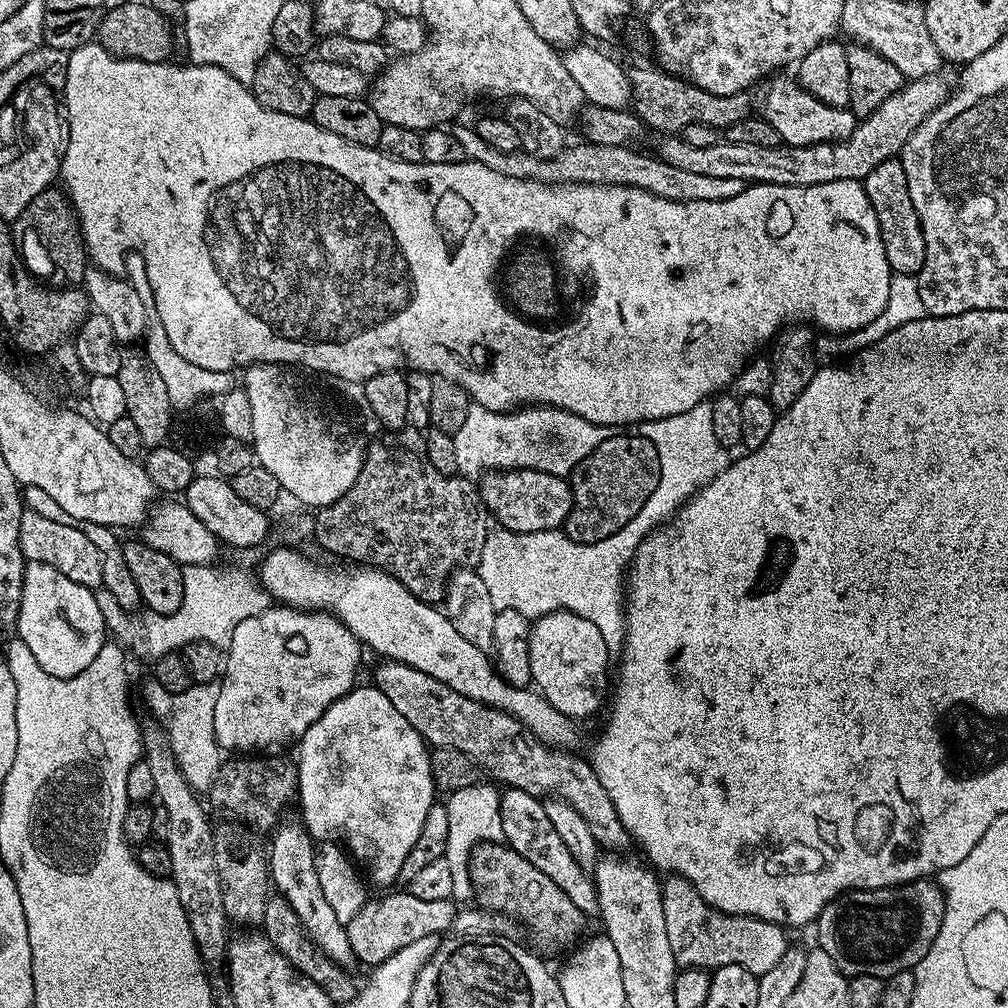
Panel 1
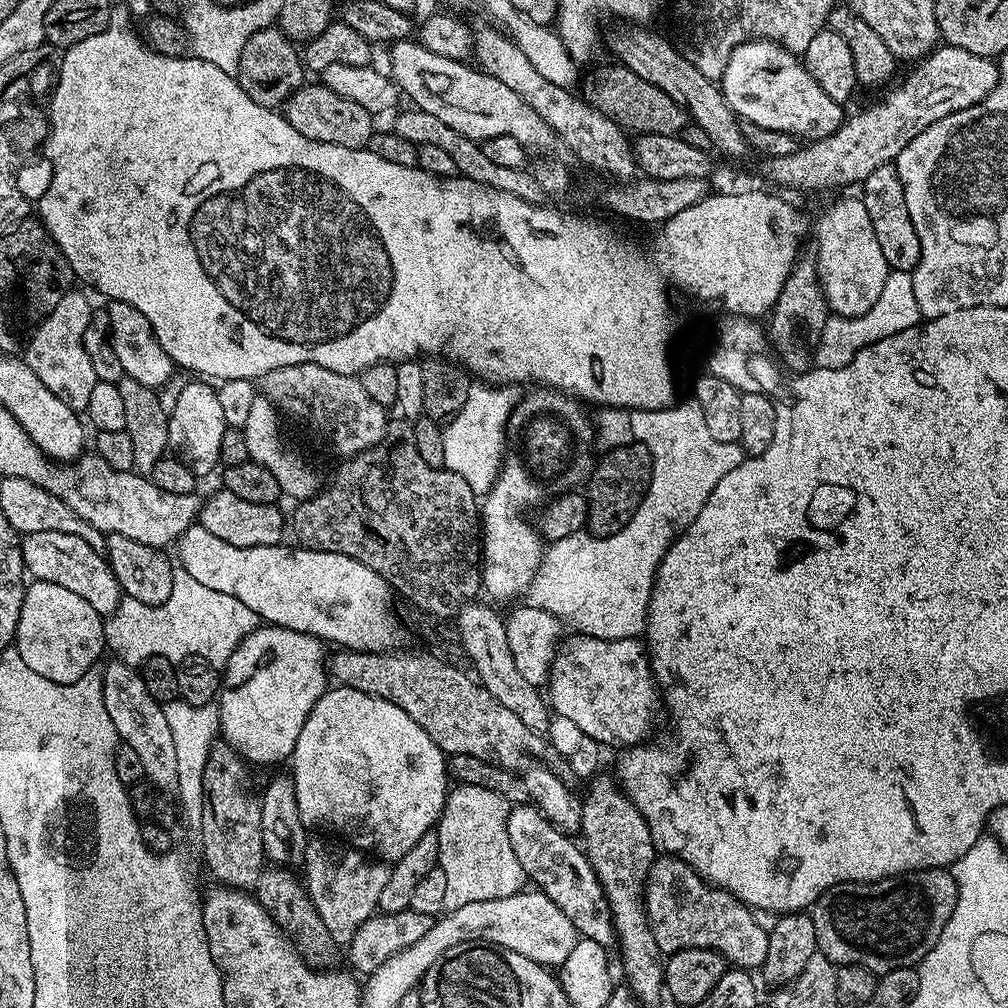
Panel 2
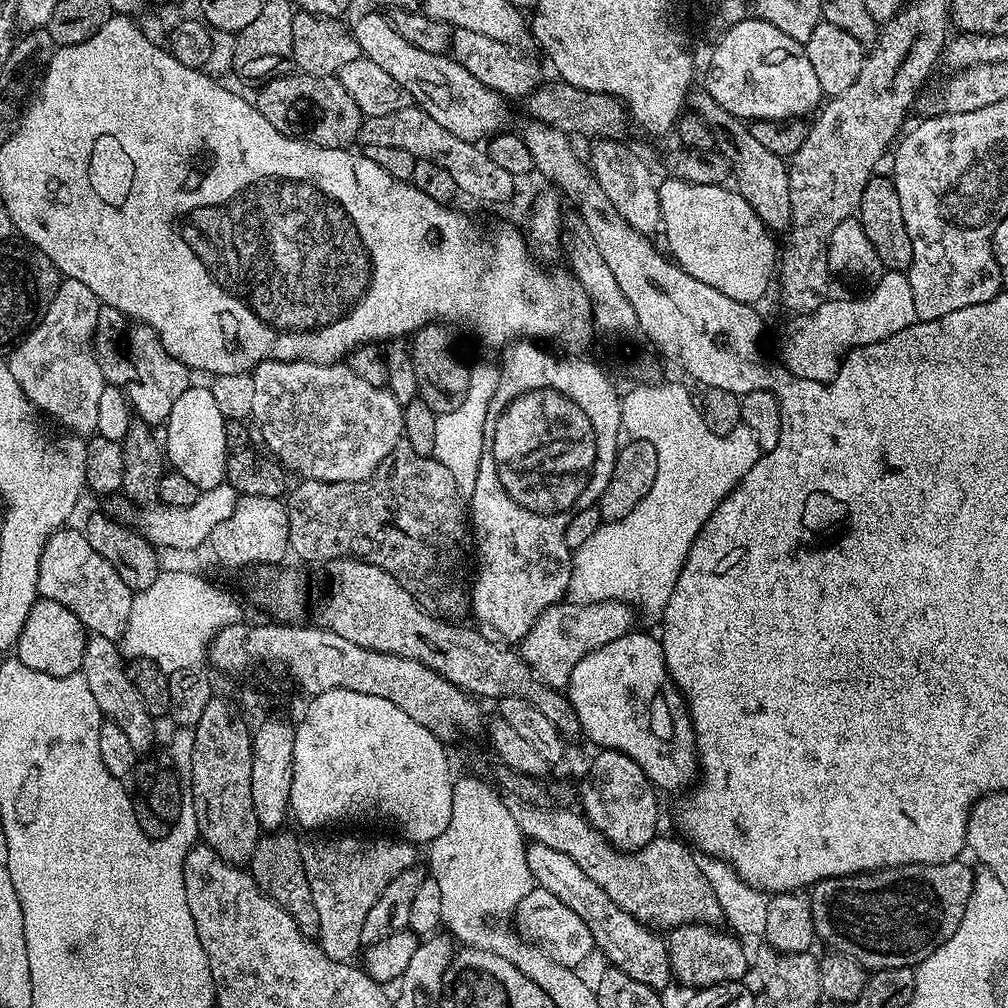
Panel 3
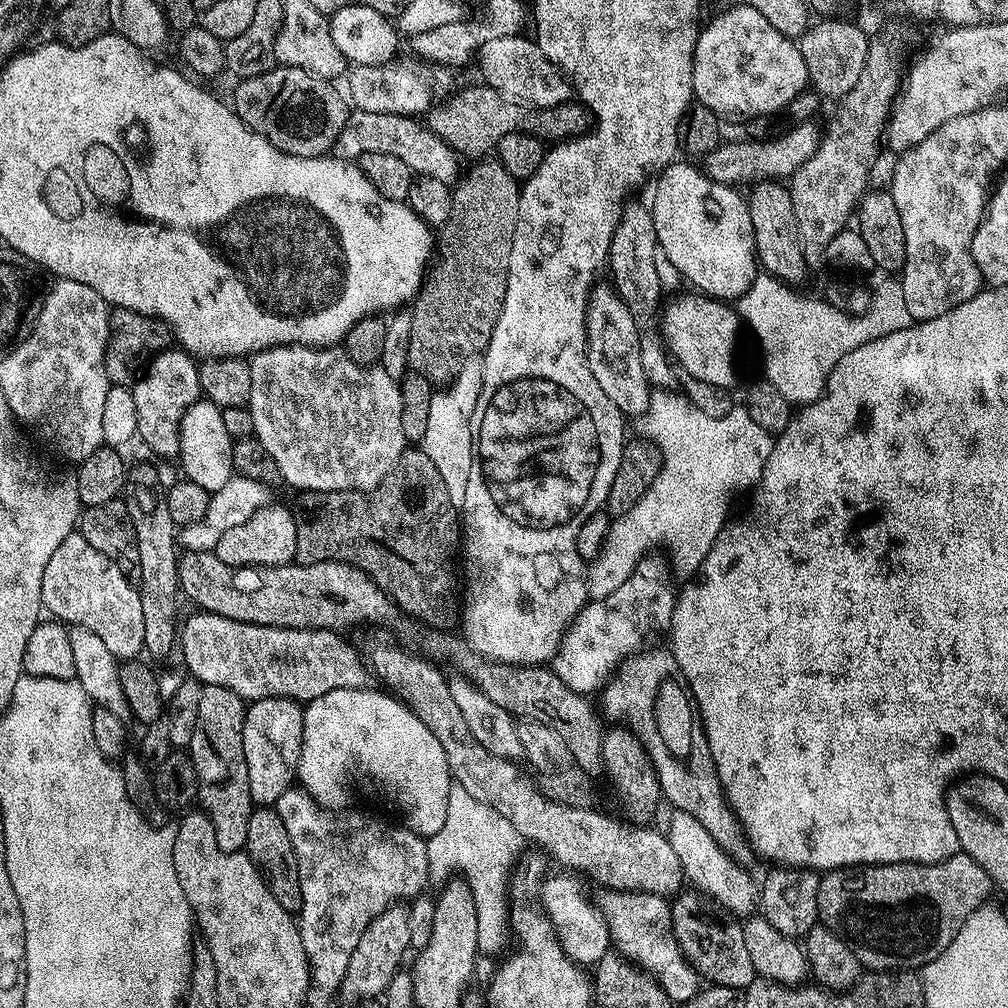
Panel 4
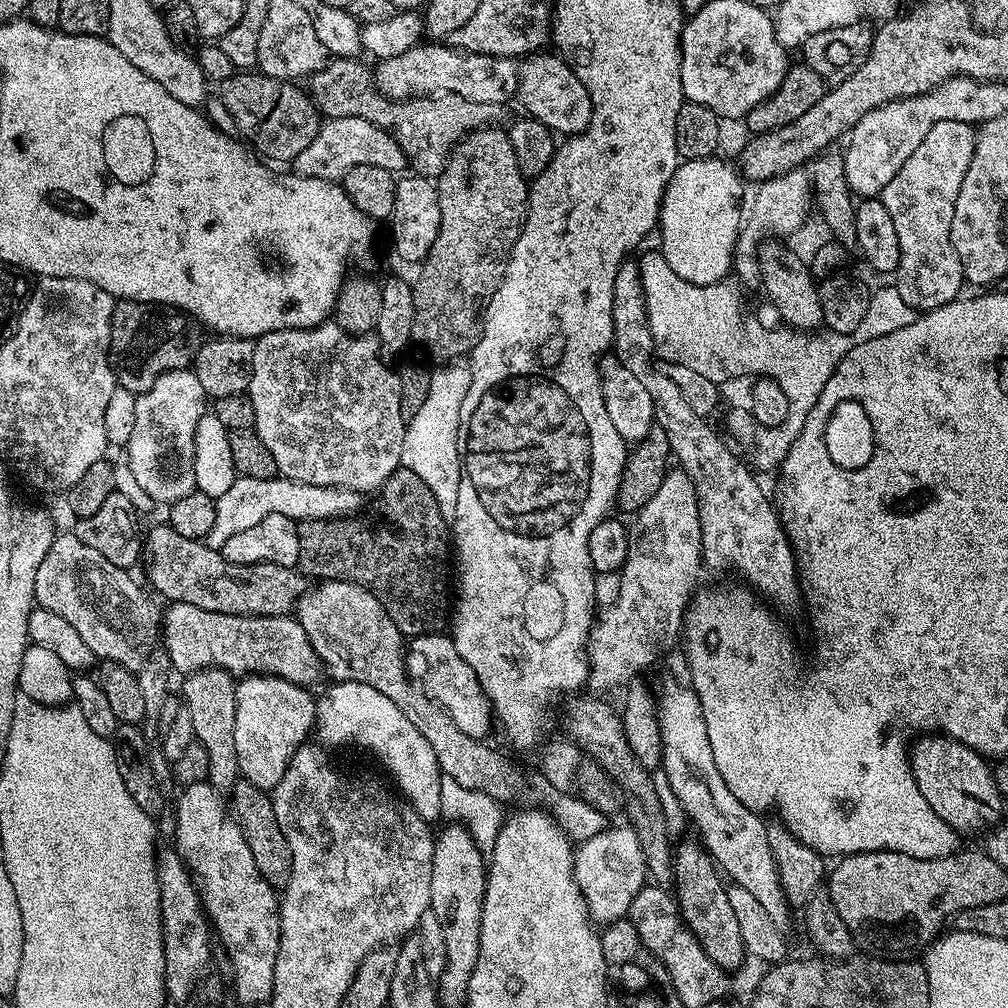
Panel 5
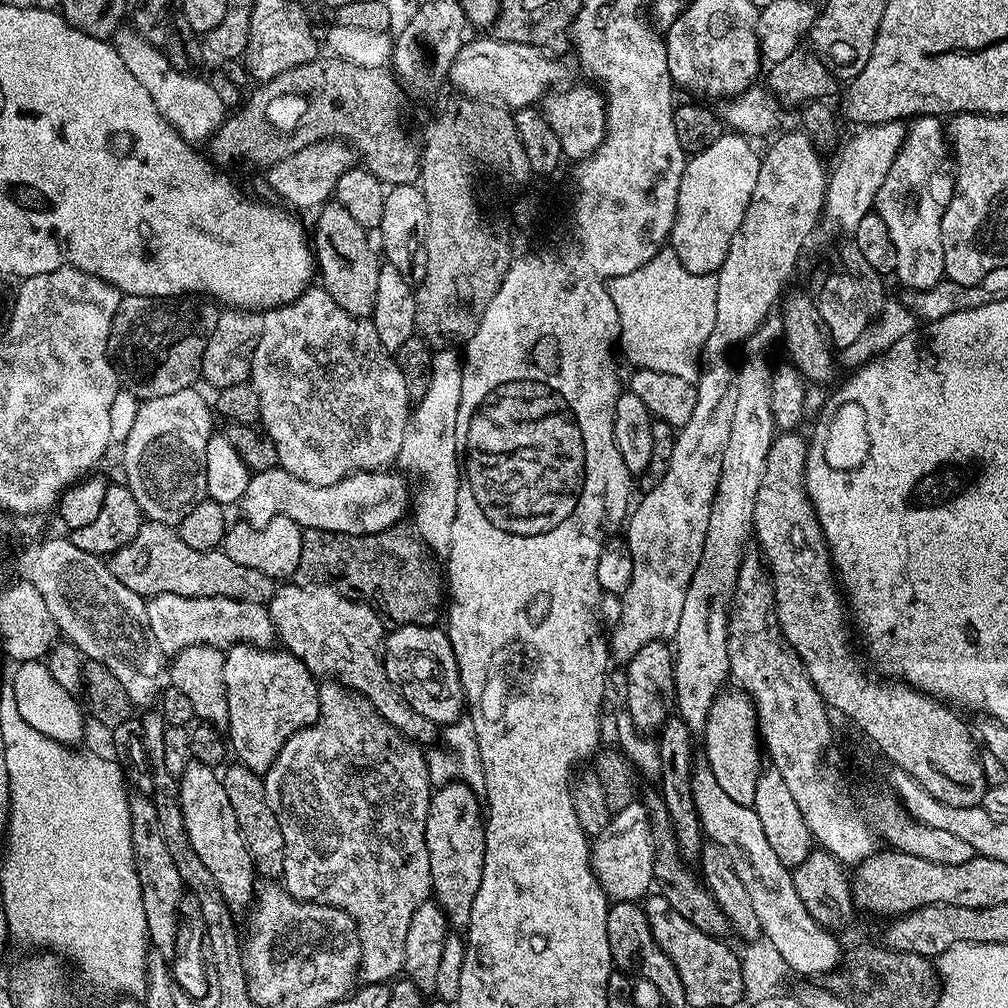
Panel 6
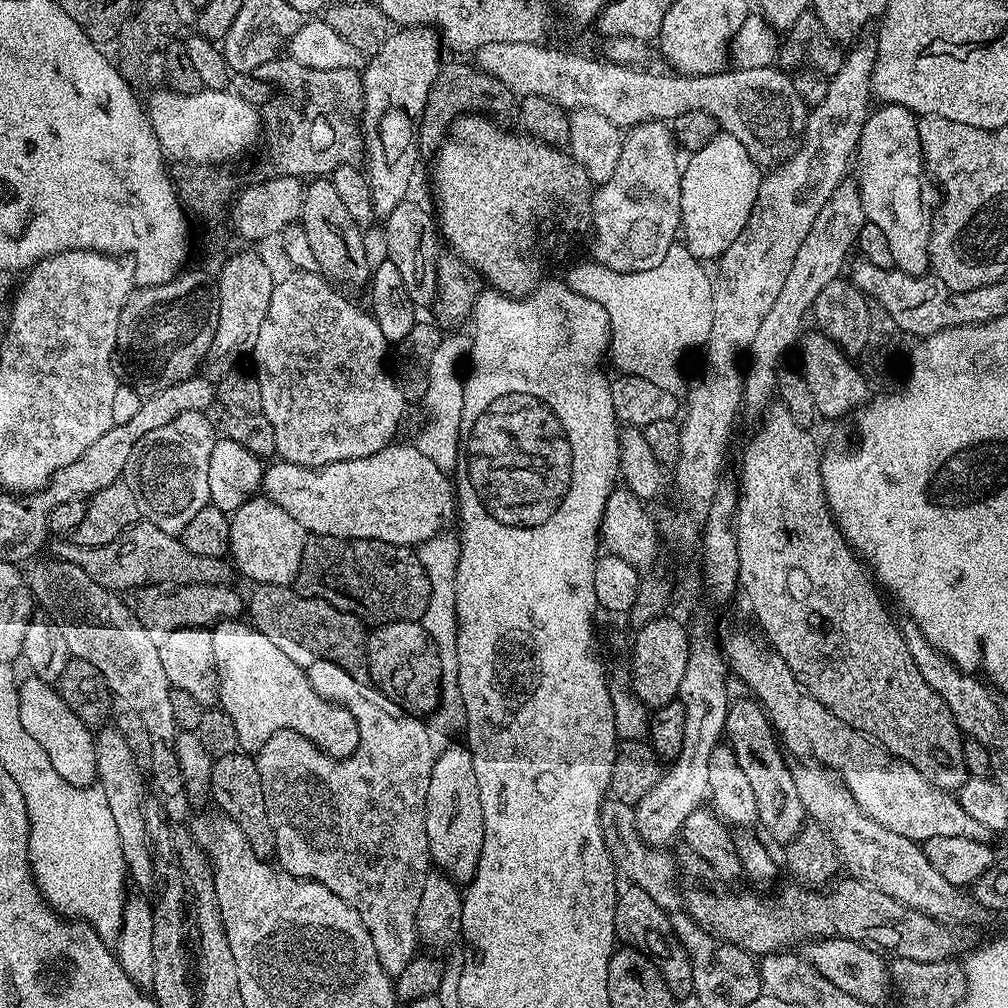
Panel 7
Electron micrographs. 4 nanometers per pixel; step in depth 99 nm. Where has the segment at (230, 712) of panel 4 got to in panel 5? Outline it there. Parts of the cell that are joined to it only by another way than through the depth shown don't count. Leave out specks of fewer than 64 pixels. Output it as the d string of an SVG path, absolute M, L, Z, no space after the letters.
M203 668L197 672L190 672L183 677L183 680L184 696L182 695L182 700L186 705L186 711L190 714L190 722L194 722L195 743L202 745L206 750L206 758L208 759L207 783L213 784L221 794L231 793L237 780L241 779L238 753L234 751L234 710L236 709L237 681L231 672L221 668Z

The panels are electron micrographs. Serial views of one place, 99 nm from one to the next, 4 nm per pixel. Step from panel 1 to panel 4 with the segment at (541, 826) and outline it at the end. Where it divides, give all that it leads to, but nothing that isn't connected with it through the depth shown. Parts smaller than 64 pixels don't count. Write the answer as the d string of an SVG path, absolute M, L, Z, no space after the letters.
M603 891L598 907L606 918L612 944L620 955L631 960L643 972L649 972L666 990L673 1005L682 1006L702 991L702 981L694 966L682 954L678 938L674 938L672 906L665 897L653 892Z

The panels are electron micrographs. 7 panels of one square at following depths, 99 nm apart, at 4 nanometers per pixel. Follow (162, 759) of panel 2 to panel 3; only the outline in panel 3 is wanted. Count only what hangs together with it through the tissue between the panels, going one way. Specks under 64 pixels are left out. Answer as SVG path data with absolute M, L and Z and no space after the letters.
M89 635L84 651L82 674L103 715L113 720L126 733L126 738L130 738L130 746L134 746L138 754L151 753L148 751L156 740L156 728L152 725L155 724L154 718L146 710L142 698L138 698L138 690L134 690L132 680L128 676L126 657L119 643L110 638Z

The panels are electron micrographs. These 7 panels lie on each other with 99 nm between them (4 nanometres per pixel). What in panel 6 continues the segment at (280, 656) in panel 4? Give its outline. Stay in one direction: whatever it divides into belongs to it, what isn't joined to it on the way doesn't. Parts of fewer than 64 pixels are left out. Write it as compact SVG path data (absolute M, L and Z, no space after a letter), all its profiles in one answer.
M158 594L147 597L146 618L150 622L150 630L164 651L165 657L171 658L176 653L186 650L186 646L210 646L227 650L234 644L250 644L254 648L271 649L278 637L274 622L268 614L267 607L258 602L246 602L234 598L182 598L182 594Z

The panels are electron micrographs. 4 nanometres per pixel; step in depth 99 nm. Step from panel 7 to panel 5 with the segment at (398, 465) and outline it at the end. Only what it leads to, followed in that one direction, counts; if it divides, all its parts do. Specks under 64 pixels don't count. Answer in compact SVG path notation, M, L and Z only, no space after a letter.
M237 476L234 486L216 500L214 527L210 529L207 543L211 548L221 548L234 534L262 522L270 514L282 514L297 522L302 520L339 520L352 518L364 504L365 497L349 488L327 488L313 484L300 484L297 480L277 478L246 478Z

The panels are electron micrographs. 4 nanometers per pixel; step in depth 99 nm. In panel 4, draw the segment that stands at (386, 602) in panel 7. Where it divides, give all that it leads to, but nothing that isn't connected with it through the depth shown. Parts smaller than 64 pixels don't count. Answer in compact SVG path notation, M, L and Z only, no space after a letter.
M406 450L398 462L368 492L306 492L294 504L296 513L296 559L298 564L341 560L361 568L387 592L397 609L404 608L411 619L429 628L452 630L462 620L462 600L458 595L458 549L462 544L462 524L452 495L442 482L442 474L423 450Z

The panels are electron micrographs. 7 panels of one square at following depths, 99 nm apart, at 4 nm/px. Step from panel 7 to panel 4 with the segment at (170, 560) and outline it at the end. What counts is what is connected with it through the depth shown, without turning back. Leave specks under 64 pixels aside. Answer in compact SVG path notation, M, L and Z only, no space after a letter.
M185 551L179 557L176 565L176 579L180 582L180 592L188 595L196 603L197 609L205 612L213 612L222 618L230 618L238 622L247 624L257 624L258 626L278 626L279 628L323 628L325 630L341 630L340 628L352 628L355 624L392 624L398 615L398 609L392 602L391 596L381 590L374 581L370 579L361 568L356 568L352 564L347 564L341 560L323 560L313 564L283 564L282 566L258 566L257 568L228 568L222 558L216 556L215 551L211 552L190 552Z

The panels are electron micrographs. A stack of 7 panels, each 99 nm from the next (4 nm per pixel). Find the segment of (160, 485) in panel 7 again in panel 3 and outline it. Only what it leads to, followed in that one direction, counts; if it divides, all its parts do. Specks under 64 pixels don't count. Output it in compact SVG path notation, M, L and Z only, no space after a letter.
M136 322L127 329L126 351L128 359L132 361L134 373L134 379L126 389L133 413L149 426L163 425L170 410L174 410L174 402L178 402L182 390L190 386L190 370L182 362L178 362L178 358L174 358L166 350L166 346L162 346L160 335L149 324Z

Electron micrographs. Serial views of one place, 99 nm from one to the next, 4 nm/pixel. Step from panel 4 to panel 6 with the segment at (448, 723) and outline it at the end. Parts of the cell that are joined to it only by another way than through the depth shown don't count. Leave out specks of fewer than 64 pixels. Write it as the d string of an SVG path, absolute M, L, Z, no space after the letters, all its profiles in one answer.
M295 582L281 583L273 591L266 607L276 627L279 643L298 657L313 676L335 678L353 692L366 697L372 709L409 740L428 746L435 738L438 726L411 708L401 698L400 690L388 680L382 659L386 624L376 609L362 600L351 600L325 584L305 586Z

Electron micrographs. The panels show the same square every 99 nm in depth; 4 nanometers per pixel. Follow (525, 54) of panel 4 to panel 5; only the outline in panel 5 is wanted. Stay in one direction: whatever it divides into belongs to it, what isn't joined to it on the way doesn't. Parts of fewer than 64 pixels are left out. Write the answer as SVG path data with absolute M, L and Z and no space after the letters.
M529 54L519 61L516 70L515 99L525 108L531 119L542 122L554 134L567 138L585 132L590 126L592 103L586 86L574 70L559 55Z

